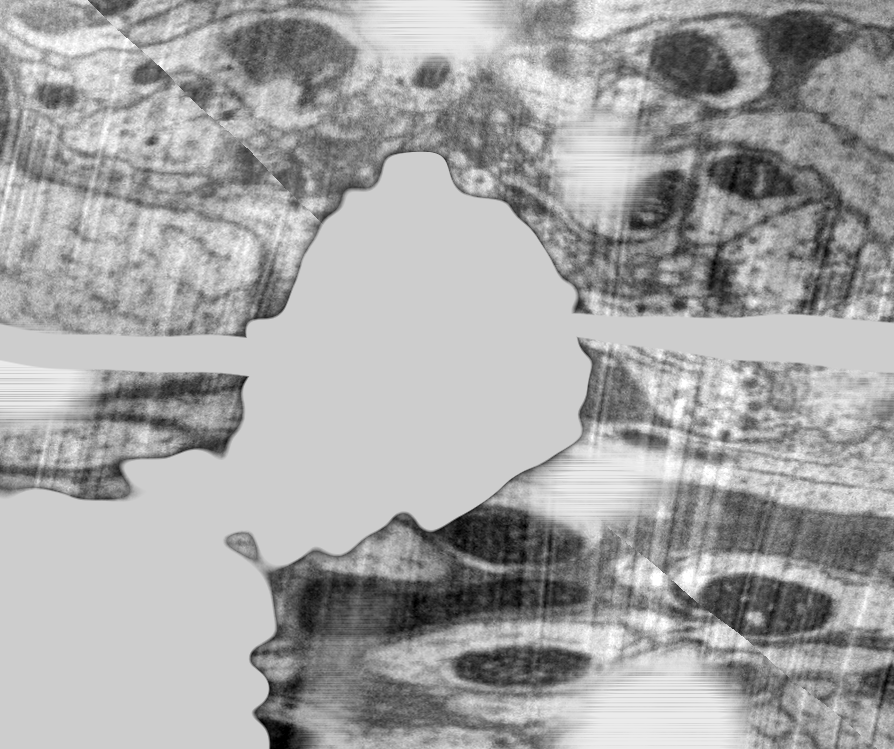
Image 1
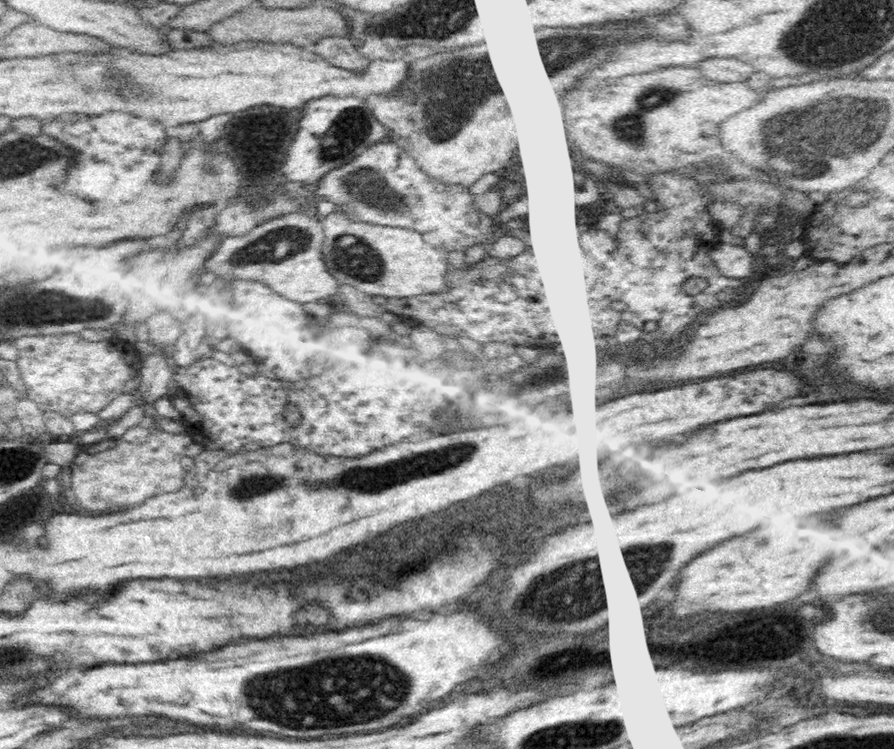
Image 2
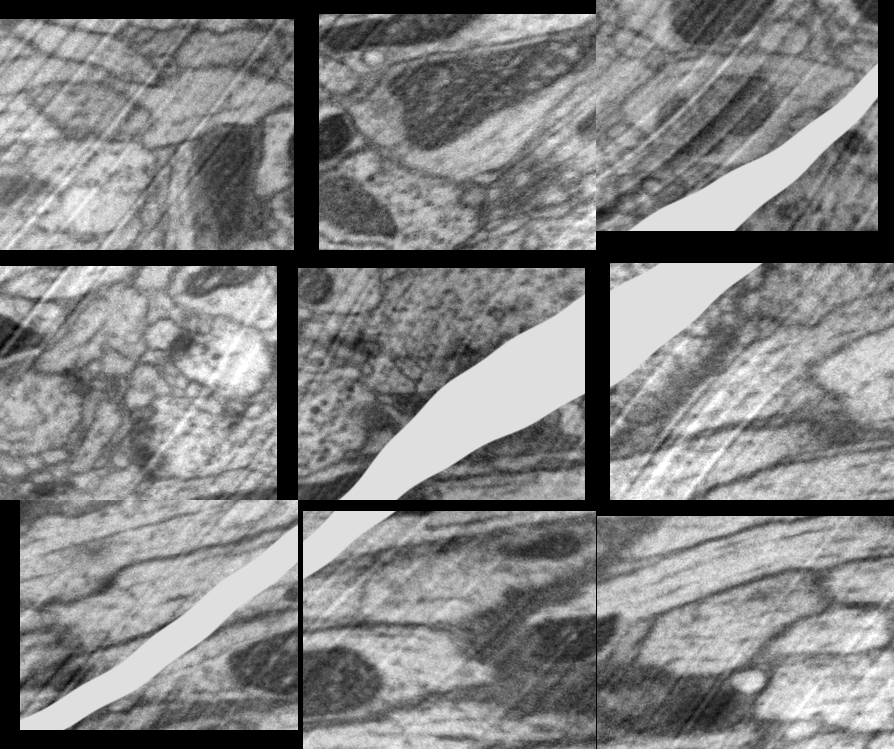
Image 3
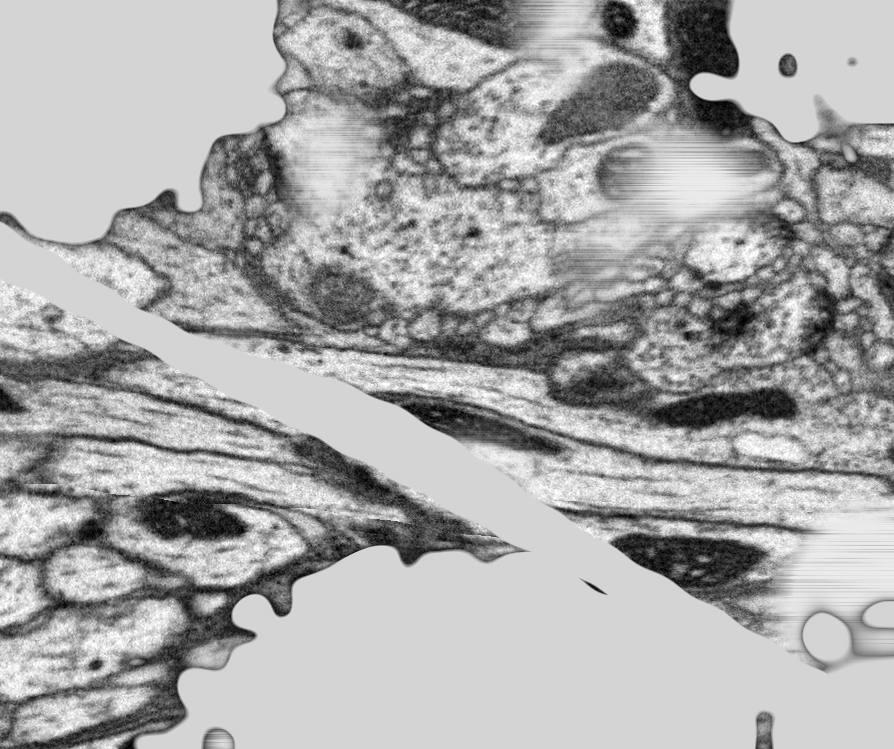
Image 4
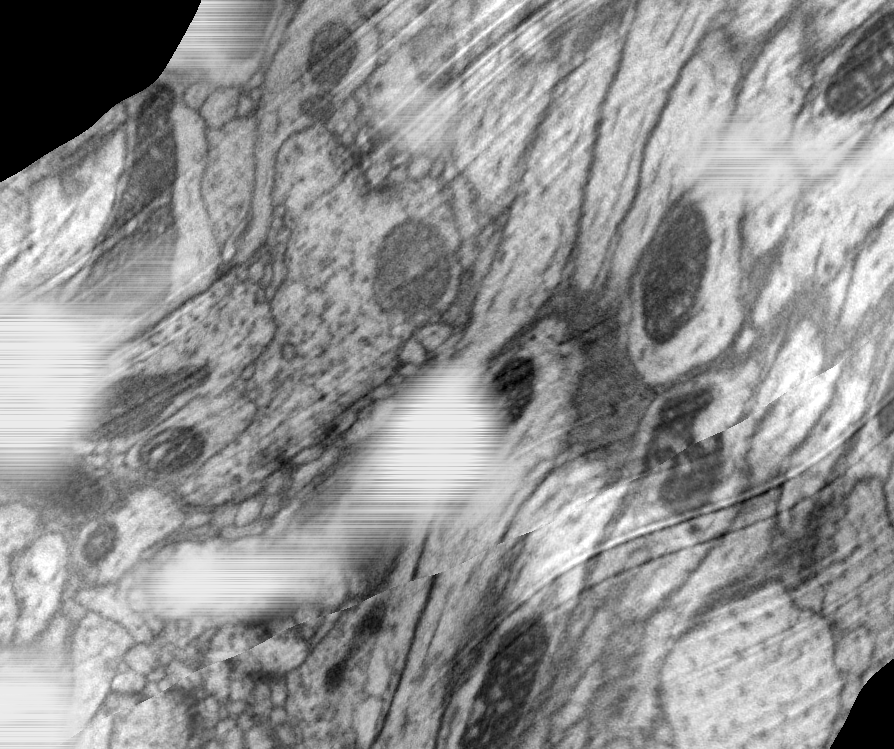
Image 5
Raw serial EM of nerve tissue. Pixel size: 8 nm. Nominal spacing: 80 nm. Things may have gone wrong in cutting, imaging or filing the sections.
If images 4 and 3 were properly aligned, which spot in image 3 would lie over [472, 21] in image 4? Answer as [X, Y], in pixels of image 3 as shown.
[473, 113]

